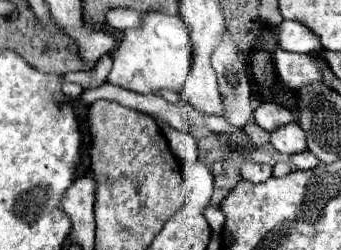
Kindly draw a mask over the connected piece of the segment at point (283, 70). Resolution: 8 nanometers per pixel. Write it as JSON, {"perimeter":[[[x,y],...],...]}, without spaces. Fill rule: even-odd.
{"perimeter":[[[277,48],[273,54],[276,74],[280,81],[289,88],[301,88],[309,82],[323,82],[319,66],[309,60],[307,54],[293,54]]]}

